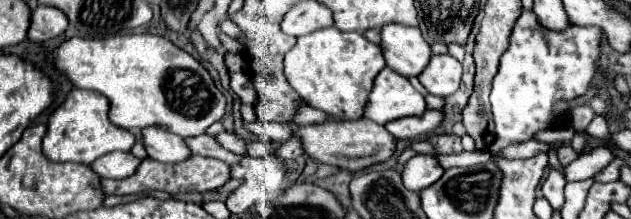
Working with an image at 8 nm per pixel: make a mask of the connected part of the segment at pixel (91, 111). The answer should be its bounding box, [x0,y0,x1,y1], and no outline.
[42,89,136,165]

